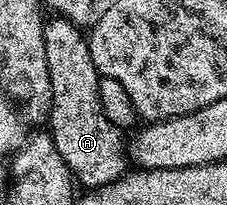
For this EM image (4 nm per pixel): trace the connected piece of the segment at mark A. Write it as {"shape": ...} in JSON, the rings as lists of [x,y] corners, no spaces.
{"shape":[[[50,17],[43,28],[47,72],[51,80],[48,133],[53,135],[59,156],[63,156],[69,173],[80,185],[82,182],[85,188],[105,186],[126,173],[127,142],[122,131],[103,116],[103,108],[99,104],[101,78],[91,60],[89,39],[80,27],[66,18]]]}

